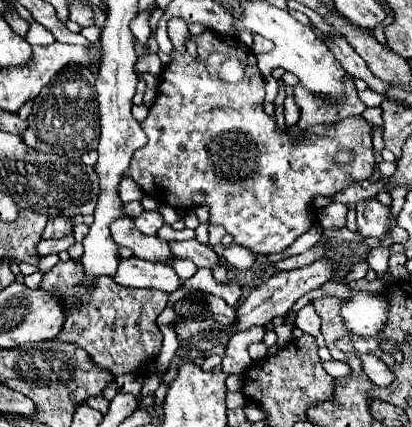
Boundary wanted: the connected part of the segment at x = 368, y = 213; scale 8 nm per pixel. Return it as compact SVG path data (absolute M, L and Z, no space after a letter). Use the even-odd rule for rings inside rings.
M375 198L361 200L357 204L357 226L359 234L365 238L377 238L383 240L389 230L389 206L381 204Z

